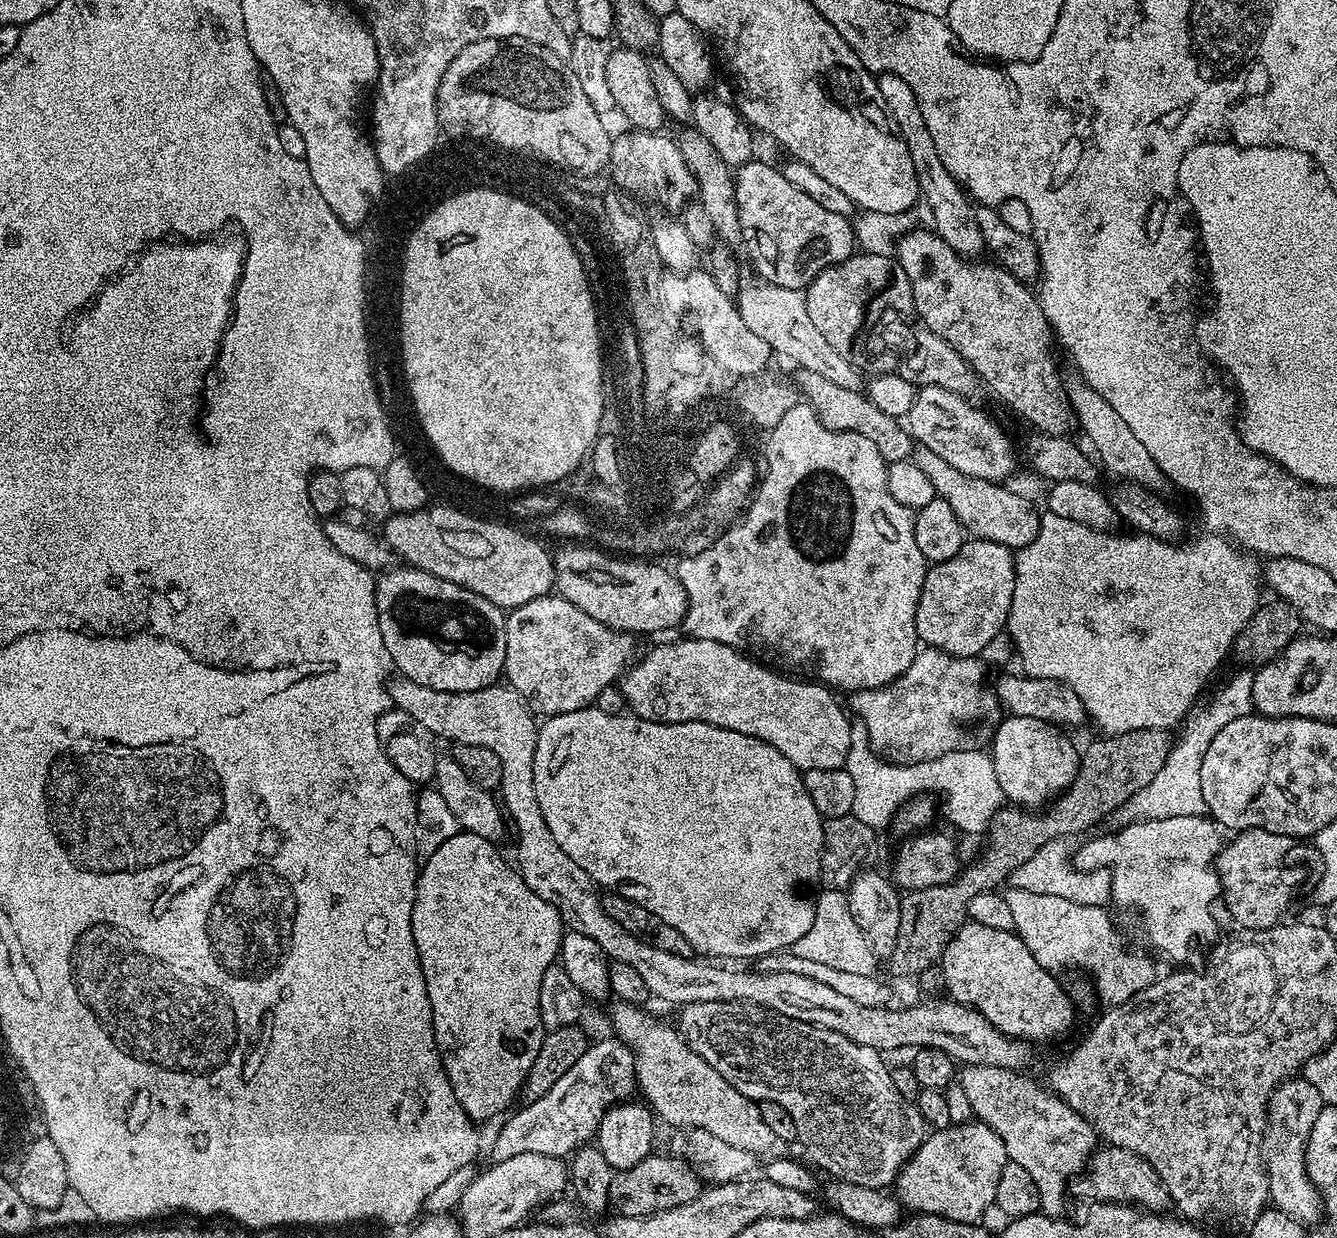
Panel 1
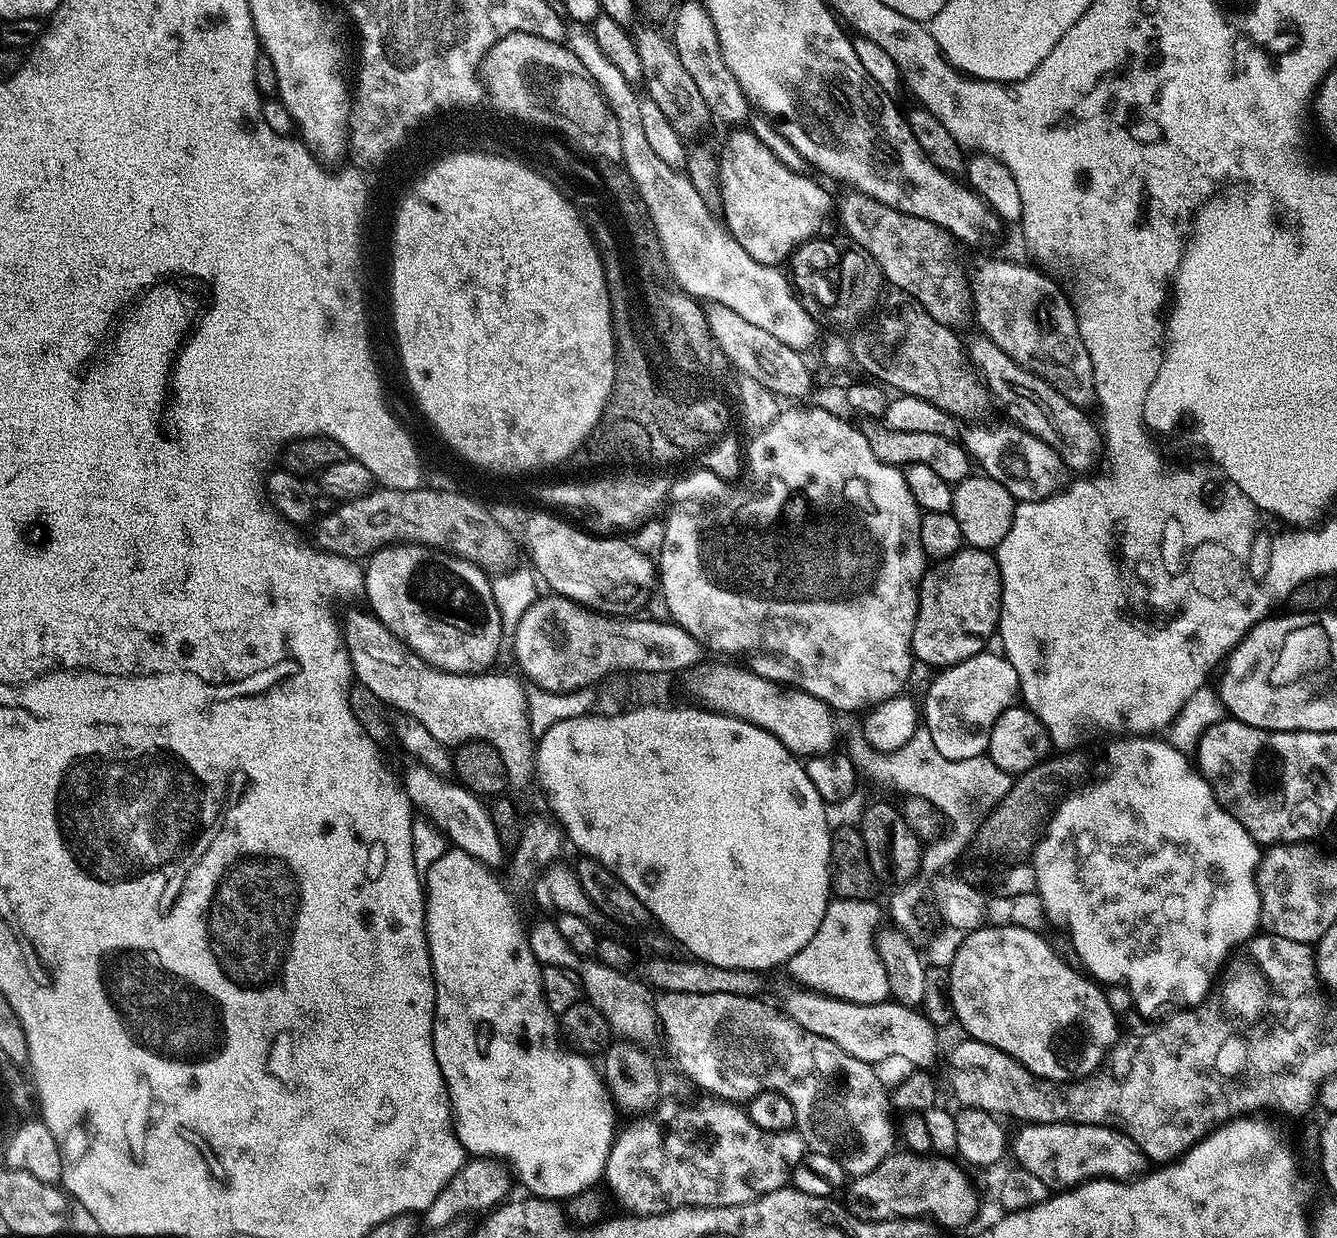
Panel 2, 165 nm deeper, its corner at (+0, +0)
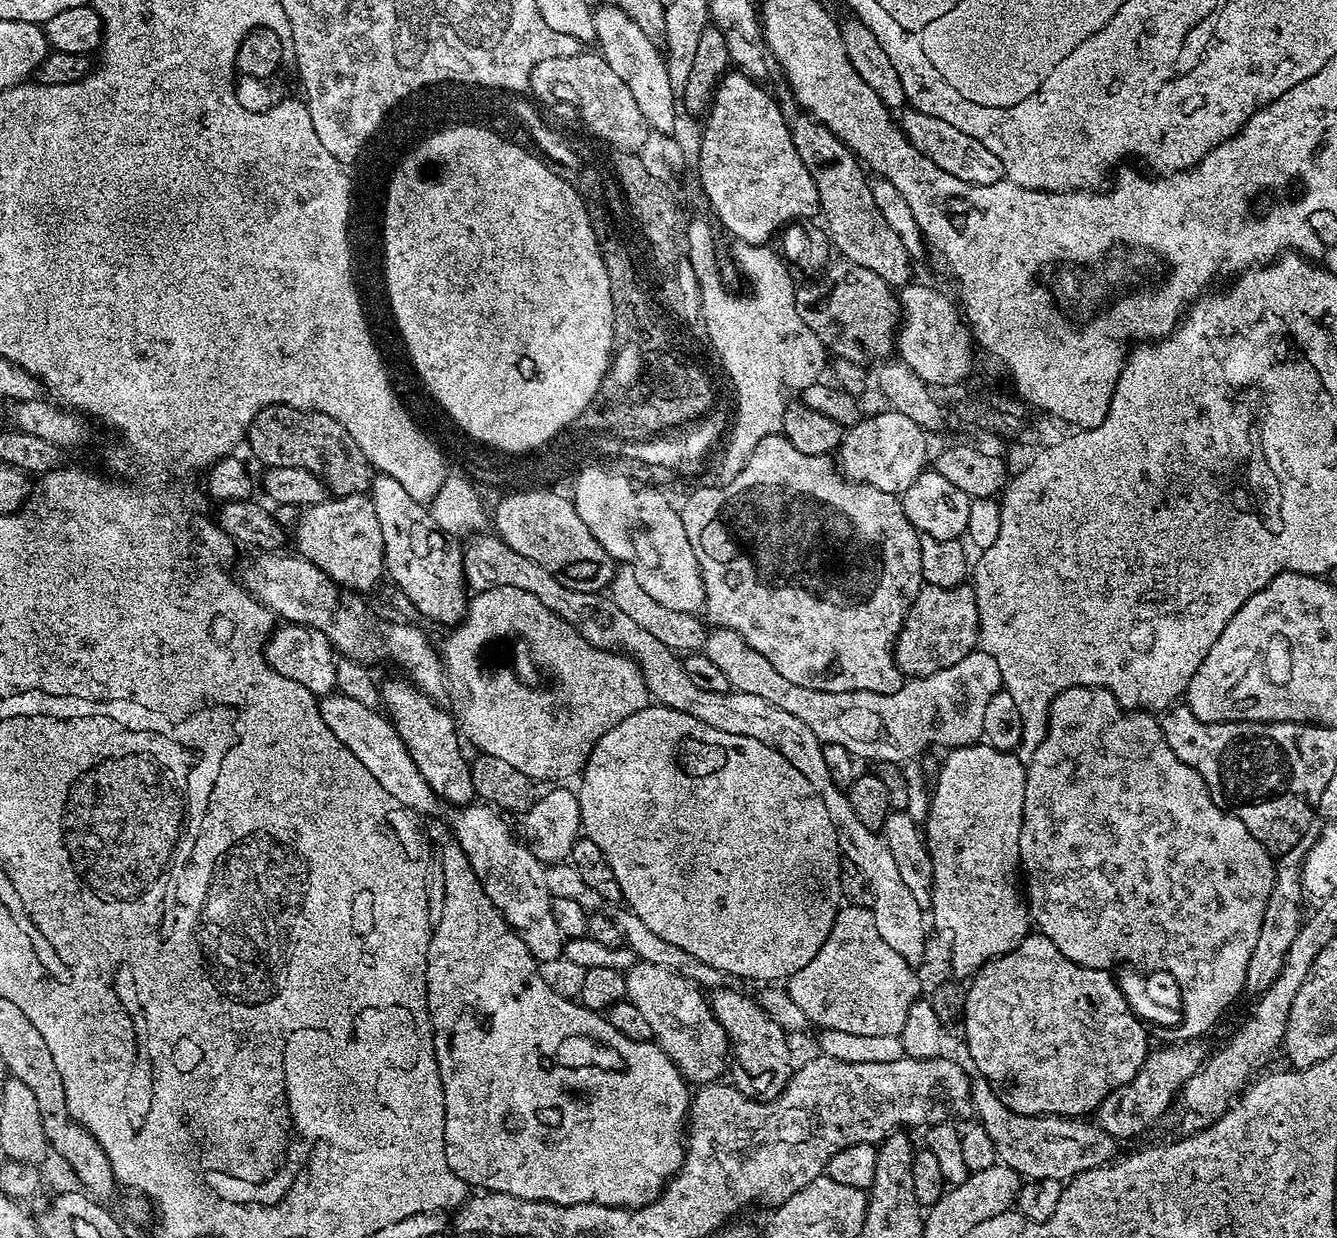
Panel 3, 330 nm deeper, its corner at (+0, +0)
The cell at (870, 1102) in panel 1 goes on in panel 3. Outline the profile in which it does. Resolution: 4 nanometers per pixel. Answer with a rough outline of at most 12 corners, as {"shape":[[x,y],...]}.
{"shape":[[641,960],[626,1000],[693,1085],[725,1075],[730,1045],[709,997]]}

